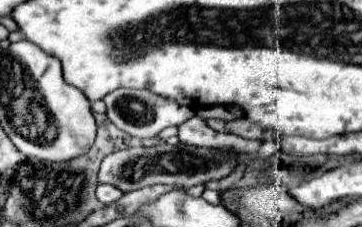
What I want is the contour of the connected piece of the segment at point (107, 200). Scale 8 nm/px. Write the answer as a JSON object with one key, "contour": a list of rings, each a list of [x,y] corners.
{"contour":[[[99,185],[99,187],[97,187],[97,199],[99,199],[101,203],[105,203],[105,205],[115,203],[121,195],[123,195],[123,193],[121,193],[117,187],[113,187],[113,185]]]}

